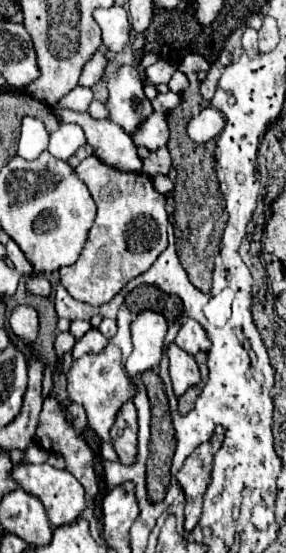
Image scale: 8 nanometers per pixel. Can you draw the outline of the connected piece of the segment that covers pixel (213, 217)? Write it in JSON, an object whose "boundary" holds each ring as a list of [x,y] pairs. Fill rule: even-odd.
{"boundary":[[[202,98],[190,99],[191,102],[195,103],[184,104],[166,116],[168,126],[170,126],[168,150],[172,156],[172,166],[176,168],[176,178],[174,178],[174,234],[176,234],[178,258],[180,258],[186,274],[190,276],[190,282],[198,290],[208,294],[212,288],[214,258],[220,252],[220,240],[222,240],[222,234],[226,228],[228,214],[226,214],[226,206],[224,206],[224,198],[222,198],[220,188],[218,188],[216,170],[214,170],[214,166],[216,166],[216,160],[214,160],[216,142],[210,140],[204,144],[196,144],[186,134],[186,126],[188,126],[190,118],[208,107],[210,103]]]}

